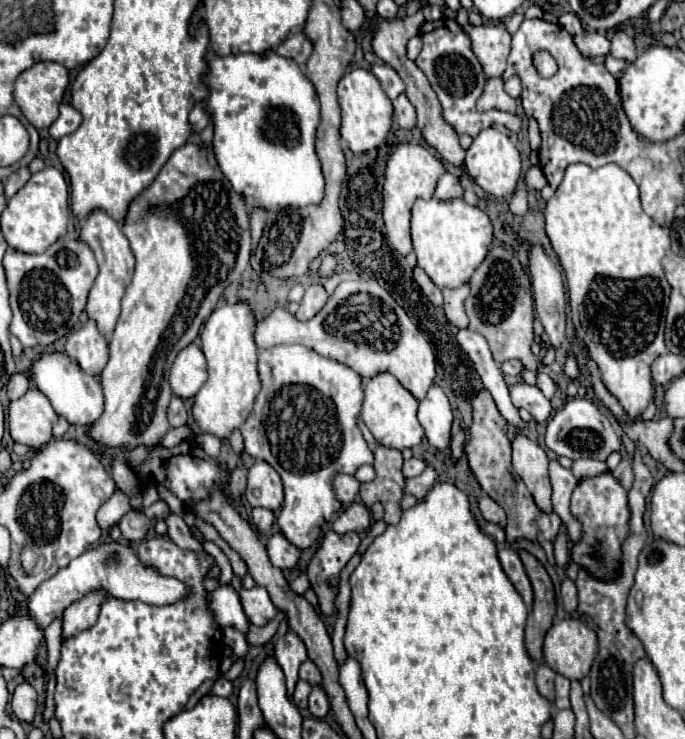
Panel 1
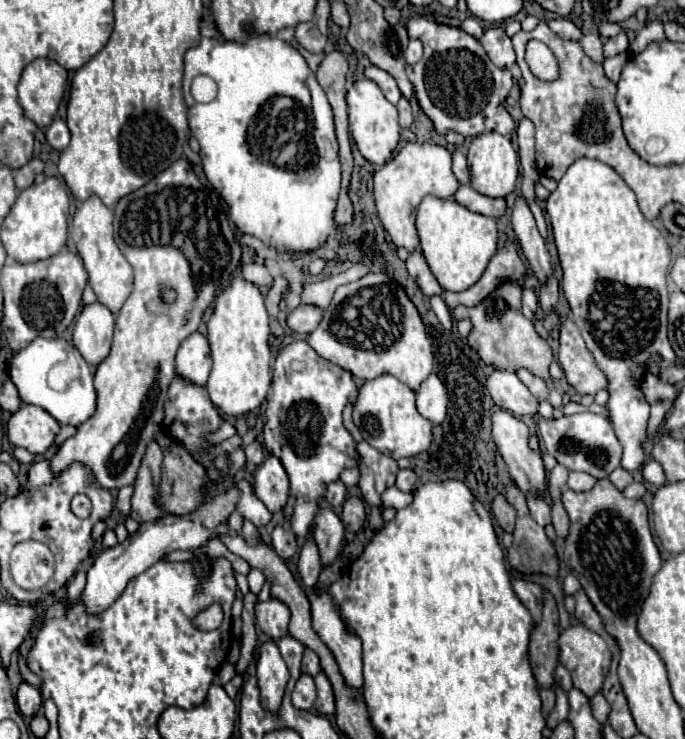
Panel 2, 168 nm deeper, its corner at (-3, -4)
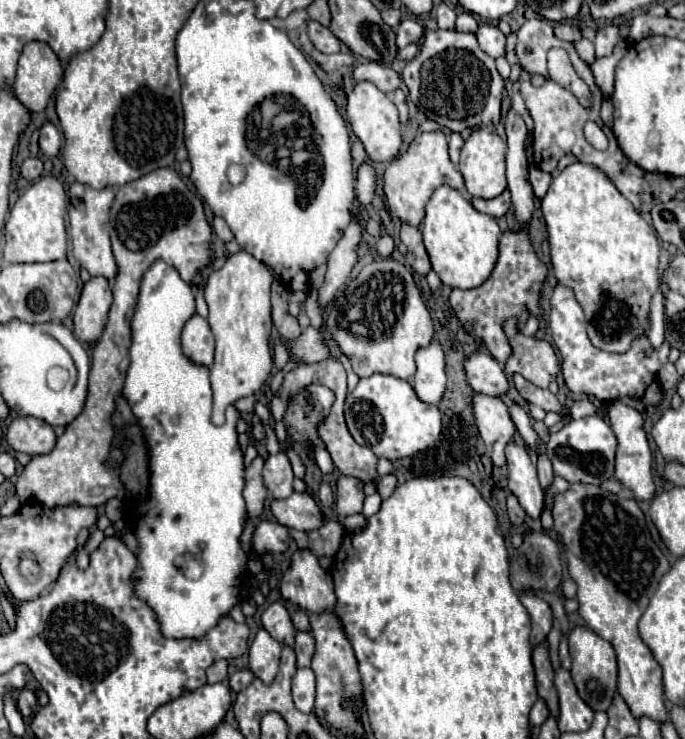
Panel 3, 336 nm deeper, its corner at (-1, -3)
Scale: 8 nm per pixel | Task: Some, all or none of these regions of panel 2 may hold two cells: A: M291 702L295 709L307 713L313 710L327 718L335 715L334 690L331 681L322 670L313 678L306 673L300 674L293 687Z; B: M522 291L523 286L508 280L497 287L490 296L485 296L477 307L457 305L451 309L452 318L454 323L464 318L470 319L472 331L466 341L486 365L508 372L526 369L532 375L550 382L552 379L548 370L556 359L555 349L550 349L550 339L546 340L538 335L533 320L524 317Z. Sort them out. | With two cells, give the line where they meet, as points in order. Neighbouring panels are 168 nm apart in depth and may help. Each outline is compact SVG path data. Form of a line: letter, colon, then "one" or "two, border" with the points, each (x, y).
A: two, border (313, 677), (316, 690), (316, 698), (312, 705), (313, 709)
B: one

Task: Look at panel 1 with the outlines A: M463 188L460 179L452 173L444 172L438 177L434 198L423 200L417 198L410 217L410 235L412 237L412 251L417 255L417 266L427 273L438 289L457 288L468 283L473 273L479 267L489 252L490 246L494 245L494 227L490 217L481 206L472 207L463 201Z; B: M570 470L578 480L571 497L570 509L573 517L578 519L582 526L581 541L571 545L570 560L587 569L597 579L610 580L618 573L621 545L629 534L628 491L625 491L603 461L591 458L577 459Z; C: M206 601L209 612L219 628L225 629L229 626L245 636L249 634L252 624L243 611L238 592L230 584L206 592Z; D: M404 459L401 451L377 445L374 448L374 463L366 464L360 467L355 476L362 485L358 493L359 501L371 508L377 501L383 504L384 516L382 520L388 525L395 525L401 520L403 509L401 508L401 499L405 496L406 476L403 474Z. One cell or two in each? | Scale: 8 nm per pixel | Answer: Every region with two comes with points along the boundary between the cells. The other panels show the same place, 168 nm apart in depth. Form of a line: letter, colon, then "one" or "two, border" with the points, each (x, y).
A: two, border (434, 198), (448, 198), (461, 198)
B: two, border (608, 470), (592, 476), (582, 477), (578, 480)
C: one
D: two, border (371, 464), (374, 466), (374, 479), (361, 483)

